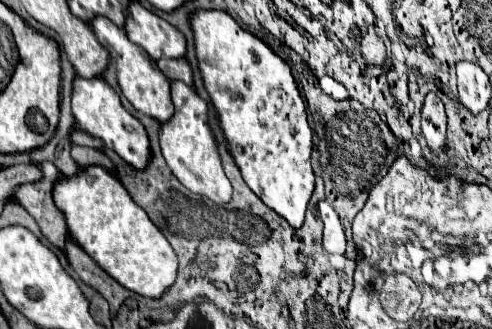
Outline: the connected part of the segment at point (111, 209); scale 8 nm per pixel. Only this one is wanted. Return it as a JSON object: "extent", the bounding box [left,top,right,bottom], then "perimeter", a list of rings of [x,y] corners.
{"extent":[53,166,177,298],"perimeter":[[[87,166],[71,178],[61,176],[53,188],[53,202],[65,216],[71,240],[127,290],[159,298],[175,282],[177,256],[171,244],[105,168]]]}

